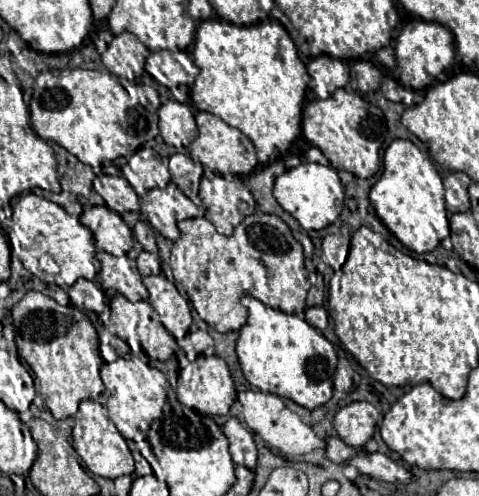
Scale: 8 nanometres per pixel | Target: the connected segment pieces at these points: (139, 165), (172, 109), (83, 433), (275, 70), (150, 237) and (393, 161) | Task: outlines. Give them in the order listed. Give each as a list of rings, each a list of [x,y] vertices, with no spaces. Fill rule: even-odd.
[[[138,149],[132,159],[121,169],[121,173],[134,191],[142,197],[150,189],[164,189],[170,183],[168,167],[164,165],[162,158],[154,149]]]
[[[168,101],[160,105],[158,117],[160,117],[158,127],[164,143],[174,145],[176,149],[188,149],[190,143],[196,139],[198,127],[194,123],[194,113],[190,105]]]
[[[82,401],[78,413],[74,415],[74,429],[72,429],[72,445],[76,453],[86,463],[88,471],[100,477],[116,479],[122,475],[134,473],[134,459],[126,445],[126,439],[120,435],[116,425],[108,419],[106,409],[96,401]]]
[[[208,19],[196,31],[194,59],[200,75],[192,87],[192,105],[240,129],[258,151],[260,163],[280,159],[300,135],[308,71],[284,25],[270,19],[248,27]]]
[[[138,221],[134,225],[134,237],[138,239],[138,243],[142,245],[144,251],[148,253],[158,253],[158,247],[156,247],[156,239],[154,239],[154,229],[144,223],[144,221]]]
[[[394,139],[384,153],[384,171],[370,189],[370,203],[380,221],[396,235],[396,239],[414,253],[434,251],[444,237],[450,235],[444,185],[432,161],[408,139]]]

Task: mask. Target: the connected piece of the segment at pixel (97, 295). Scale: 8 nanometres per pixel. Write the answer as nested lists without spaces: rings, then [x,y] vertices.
[[[78,279],[70,289],[68,289],[70,301],[82,309],[82,311],[94,311],[94,313],[102,313],[102,309],[106,307],[106,297],[102,293],[102,289],[88,281],[88,279]]]

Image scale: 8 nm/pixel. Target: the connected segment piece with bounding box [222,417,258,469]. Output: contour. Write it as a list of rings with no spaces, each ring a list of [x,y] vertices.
[[[230,417],[226,425],[222,427],[224,435],[230,441],[230,455],[236,465],[244,465],[248,469],[254,469],[256,465],[256,445],[252,439],[252,433],[240,425],[236,417]]]

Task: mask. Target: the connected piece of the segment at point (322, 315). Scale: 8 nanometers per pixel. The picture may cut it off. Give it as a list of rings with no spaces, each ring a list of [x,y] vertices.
[[[308,307],[308,309],[306,309],[306,321],[308,321],[312,327],[324,331],[326,325],[328,325],[328,313],[326,313],[324,307]]]

